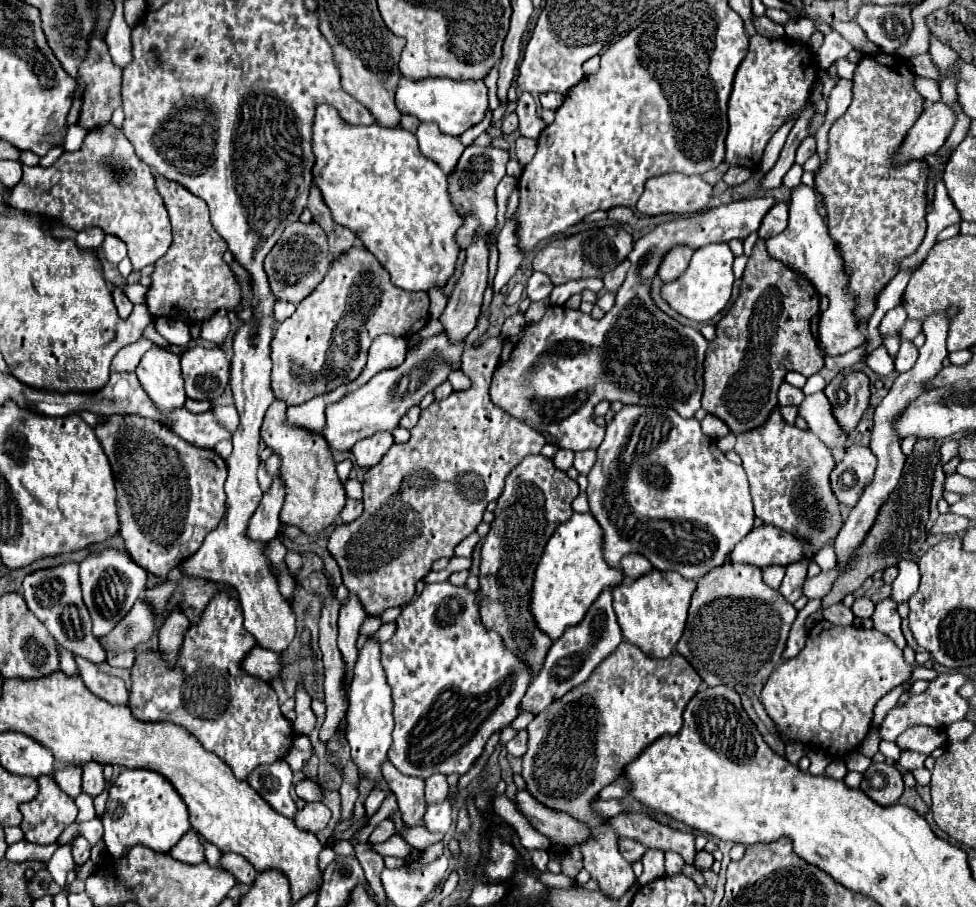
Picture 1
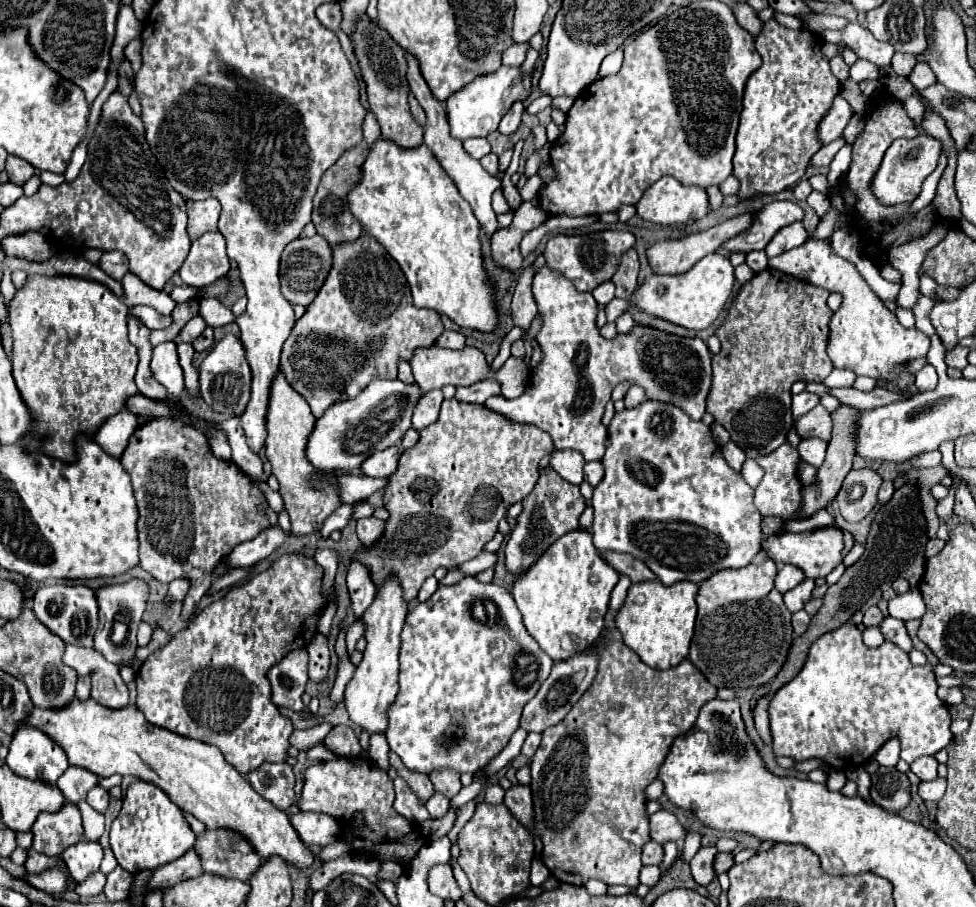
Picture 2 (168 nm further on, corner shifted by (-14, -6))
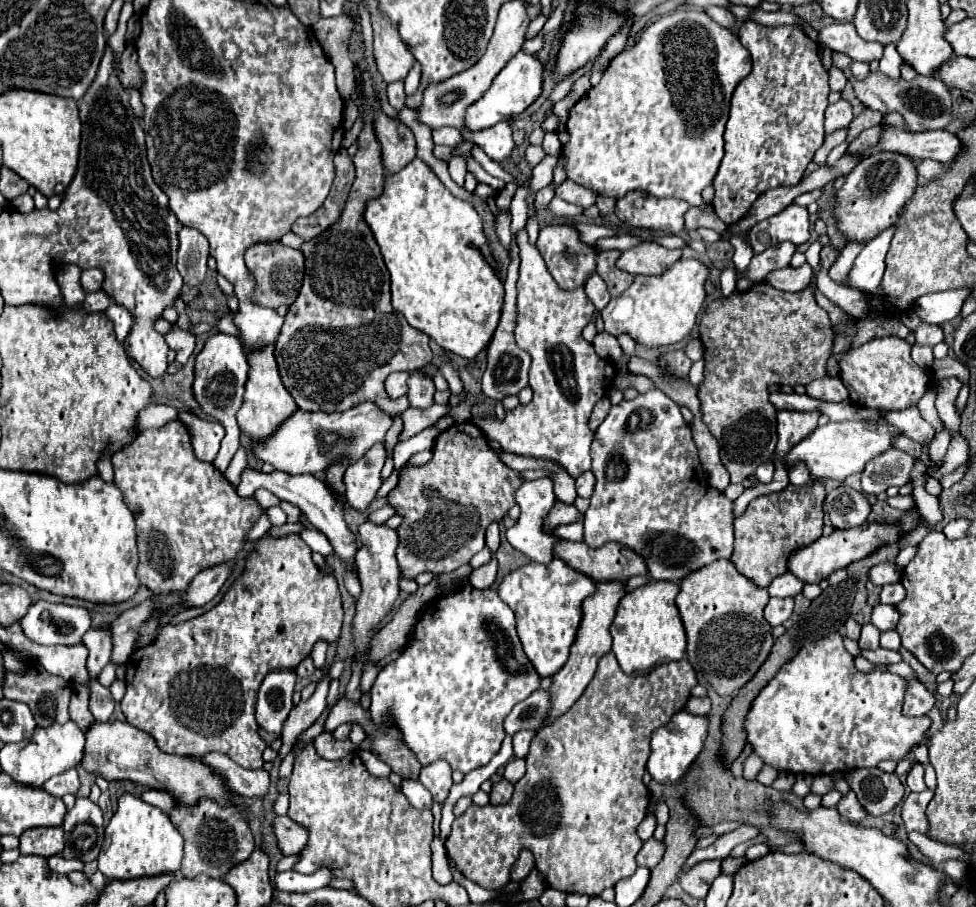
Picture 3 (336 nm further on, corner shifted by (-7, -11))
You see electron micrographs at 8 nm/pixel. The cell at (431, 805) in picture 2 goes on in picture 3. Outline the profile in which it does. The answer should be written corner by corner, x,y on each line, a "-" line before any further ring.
403,781
401,791
407,797
407,801
415,805
415,809
431,809
433,797
419,781

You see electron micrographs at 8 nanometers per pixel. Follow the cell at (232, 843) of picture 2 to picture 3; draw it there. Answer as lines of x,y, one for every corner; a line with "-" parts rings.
199,801
193,807
177,805
171,813
171,821
185,839
185,857
181,863
181,875
187,879
205,873
215,879
223,879
235,865
243,863
255,851
255,839
247,821
233,807
219,807
215,801

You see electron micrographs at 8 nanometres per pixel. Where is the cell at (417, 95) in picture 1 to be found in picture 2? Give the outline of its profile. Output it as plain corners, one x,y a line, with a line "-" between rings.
500,66
494,74
478,76
474,82
452,94
446,102
448,112
448,124
454,138
466,140
476,136
488,136
494,132
502,120
502,116
510,110
510,106
518,100
526,100
530,96
532,88
532,76
524,74
516,66

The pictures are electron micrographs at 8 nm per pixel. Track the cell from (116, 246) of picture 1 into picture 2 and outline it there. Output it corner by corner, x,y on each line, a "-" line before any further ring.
104,252
102,258
98,260
98,266
114,280
122,280
122,276
128,272
128,260
122,252

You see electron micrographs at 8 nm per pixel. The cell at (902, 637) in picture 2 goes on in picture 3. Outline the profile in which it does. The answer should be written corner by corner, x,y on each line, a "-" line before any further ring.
871,623
863,625
861,637
859,637
859,647
861,649
879,649
879,635
881,635
881,631
875,625
871,625

